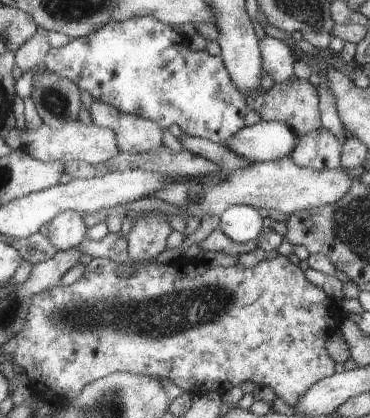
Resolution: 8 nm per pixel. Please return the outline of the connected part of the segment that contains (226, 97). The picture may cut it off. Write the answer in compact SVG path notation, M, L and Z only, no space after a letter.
M130 17L126 21L110 21L93 34L71 39L64 47L52 47L42 67L62 79L70 79L80 91L90 93L95 101L104 101L118 111L140 115L167 129L174 123L188 136L208 139L217 144L227 143L244 127L244 117L250 111L248 99L233 83L232 76L221 56L210 55L207 50L192 51L184 41L188 37L176 27L162 23L154 17Z

